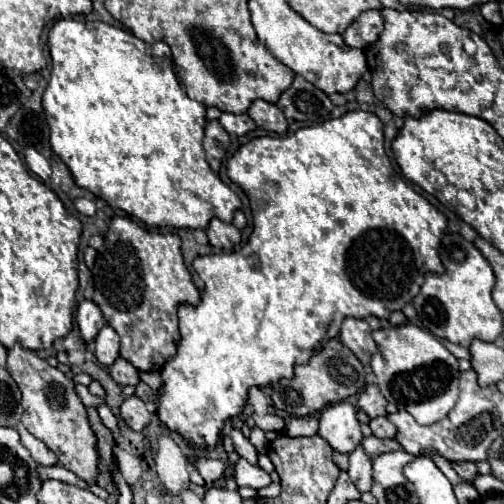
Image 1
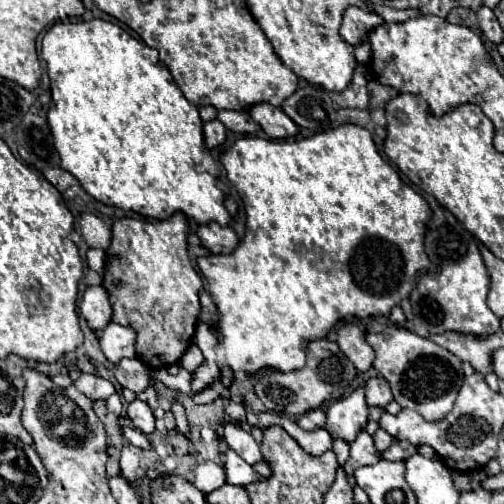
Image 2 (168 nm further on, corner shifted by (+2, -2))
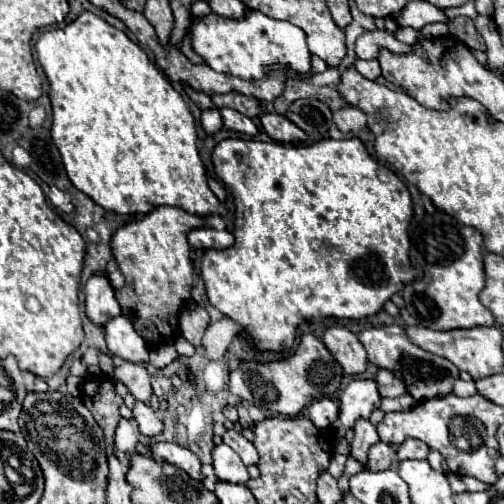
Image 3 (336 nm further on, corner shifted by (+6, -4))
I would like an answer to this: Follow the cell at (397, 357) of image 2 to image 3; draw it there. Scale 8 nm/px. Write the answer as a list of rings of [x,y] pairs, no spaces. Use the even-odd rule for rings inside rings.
[[[385,326],[385,328],[367,328],[359,334],[359,342],[367,350],[369,362],[373,362],[379,368],[387,368],[391,372],[397,372],[401,380],[407,384],[407,392],[417,400],[429,400],[429,398],[441,398],[447,396],[453,388],[453,382],[459,378],[459,368],[439,356],[433,356],[431,352],[425,352],[423,348],[417,348],[407,336],[405,330],[399,326]]]

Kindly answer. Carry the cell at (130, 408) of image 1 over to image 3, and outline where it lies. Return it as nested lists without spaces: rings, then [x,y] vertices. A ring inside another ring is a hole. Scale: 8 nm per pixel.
[[[137,402],[135,408],[133,408],[133,416],[135,416],[137,424],[139,424],[141,434],[145,434],[145,436],[157,436],[157,434],[163,432],[163,422],[161,422],[159,414],[153,408],[149,408],[147,404]]]

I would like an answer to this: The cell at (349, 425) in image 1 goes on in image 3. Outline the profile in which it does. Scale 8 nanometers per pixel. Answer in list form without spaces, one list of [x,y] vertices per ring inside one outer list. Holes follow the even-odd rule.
[[[353,380],[347,384],[347,388],[341,394],[341,412],[339,418],[331,424],[331,428],[345,436],[349,428],[353,428],[357,418],[369,418],[373,410],[377,410],[381,404],[381,394],[377,390],[375,380]]]

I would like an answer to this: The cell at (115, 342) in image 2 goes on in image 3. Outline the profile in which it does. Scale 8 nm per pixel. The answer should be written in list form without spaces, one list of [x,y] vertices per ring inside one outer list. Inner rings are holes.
[[[125,314],[109,320],[105,324],[105,332],[107,332],[105,338],[107,338],[107,346],[109,346],[111,354],[115,354],[123,360],[129,360],[129,362],[149,360],[147,342],[139,336],[133,322]]]

